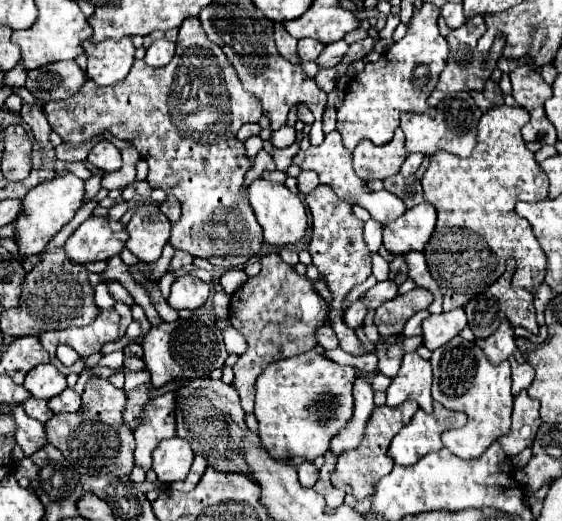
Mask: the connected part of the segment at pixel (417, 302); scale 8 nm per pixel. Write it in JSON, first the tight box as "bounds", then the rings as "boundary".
{"bounds":[374,287,432,337],"boundary":[[[416,287],[404,295],[394,297],[392,301],[384,303],[382,307],[378,307],[374,325],[378,327],[382,337],[398,335],[402,331],[404,323],[410,319],[410,315],[414,315],[420,309],[426,309],[430,303],[432,303],[432,293],[422,287]]]}

